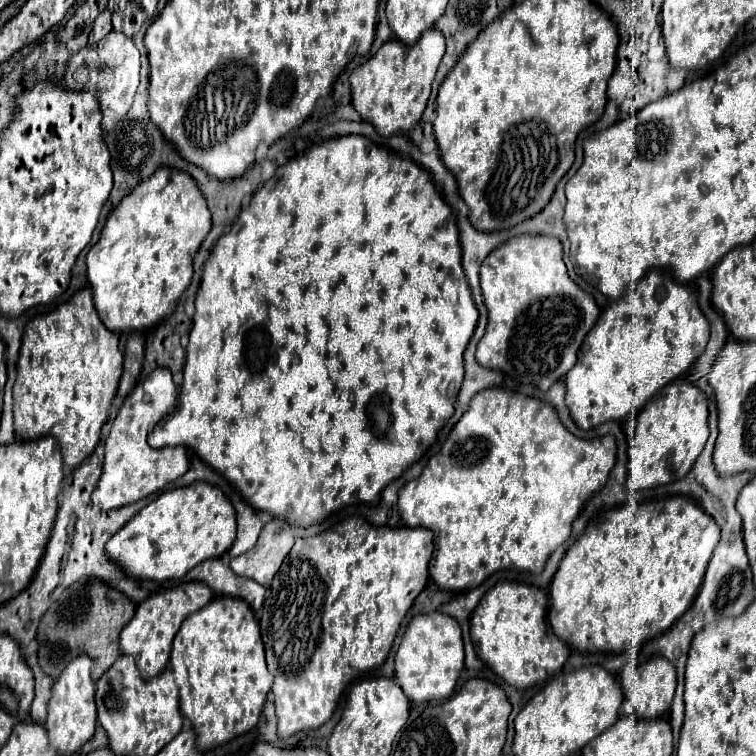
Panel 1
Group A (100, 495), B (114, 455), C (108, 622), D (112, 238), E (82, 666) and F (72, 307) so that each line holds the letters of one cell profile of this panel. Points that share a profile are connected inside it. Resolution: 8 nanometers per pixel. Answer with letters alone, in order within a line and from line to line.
A B
C
D
E
F

